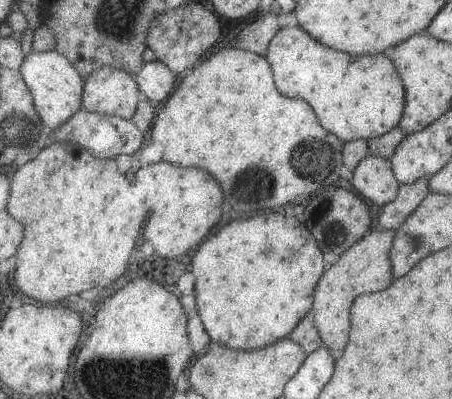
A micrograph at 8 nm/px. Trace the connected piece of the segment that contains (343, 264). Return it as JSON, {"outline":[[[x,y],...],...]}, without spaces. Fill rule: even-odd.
{"outline":[[[376,229],[344,252],[318,283],[315,292],[312,318],[321,332],[323,344],[340,355],[351,339],[351,308],[355,300],[364,293],[377,293],[390,288],[395,281],[391,250],[397,237],[397,229]]]}

